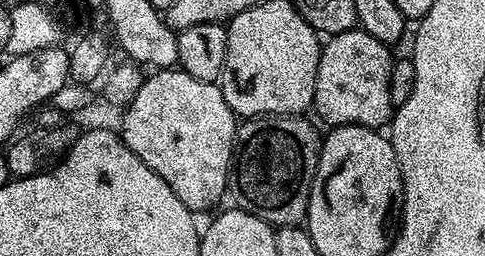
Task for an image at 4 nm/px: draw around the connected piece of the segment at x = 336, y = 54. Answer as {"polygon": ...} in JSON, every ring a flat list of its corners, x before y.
{"polygon":[[362,30,342,32,322,45,313,108,319,111,327,126,360,124,379,130,390,121,393,115,389,98,389,74,393,63,391,52,388,45,377,42,373,34]]}

